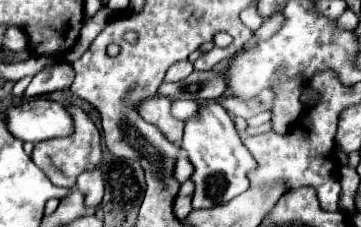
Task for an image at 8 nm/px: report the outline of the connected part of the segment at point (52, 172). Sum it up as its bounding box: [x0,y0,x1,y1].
[32,106,102,187]

